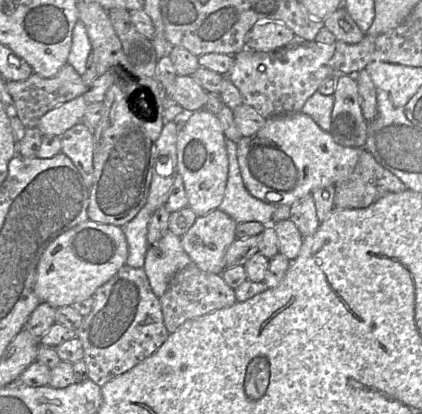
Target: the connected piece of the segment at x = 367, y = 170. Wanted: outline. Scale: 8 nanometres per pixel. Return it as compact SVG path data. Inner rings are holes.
M363 150L349 178L335 185L334 208L364 209L387 194L406 189L397 176Z

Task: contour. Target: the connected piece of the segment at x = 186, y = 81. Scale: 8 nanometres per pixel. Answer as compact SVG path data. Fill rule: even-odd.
M177 76L174 83L165 89L168 99L184 110L195 112L204 108L208 92L191 76Z

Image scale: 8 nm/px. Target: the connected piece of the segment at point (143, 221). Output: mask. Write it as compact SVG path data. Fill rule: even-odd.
M144 207L131 222L122 228L128 245L126 264L132 268L144 268L149 248L148 225L152 214L153 212L148 207Z

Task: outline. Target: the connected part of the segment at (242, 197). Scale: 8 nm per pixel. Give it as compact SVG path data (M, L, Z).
M226 139L228 154L228 180L224 198L219 210L226 213L237 224L256 221L265 227L272 227L275 207L253 197L246 189L240 173L237 158L237 144Z

